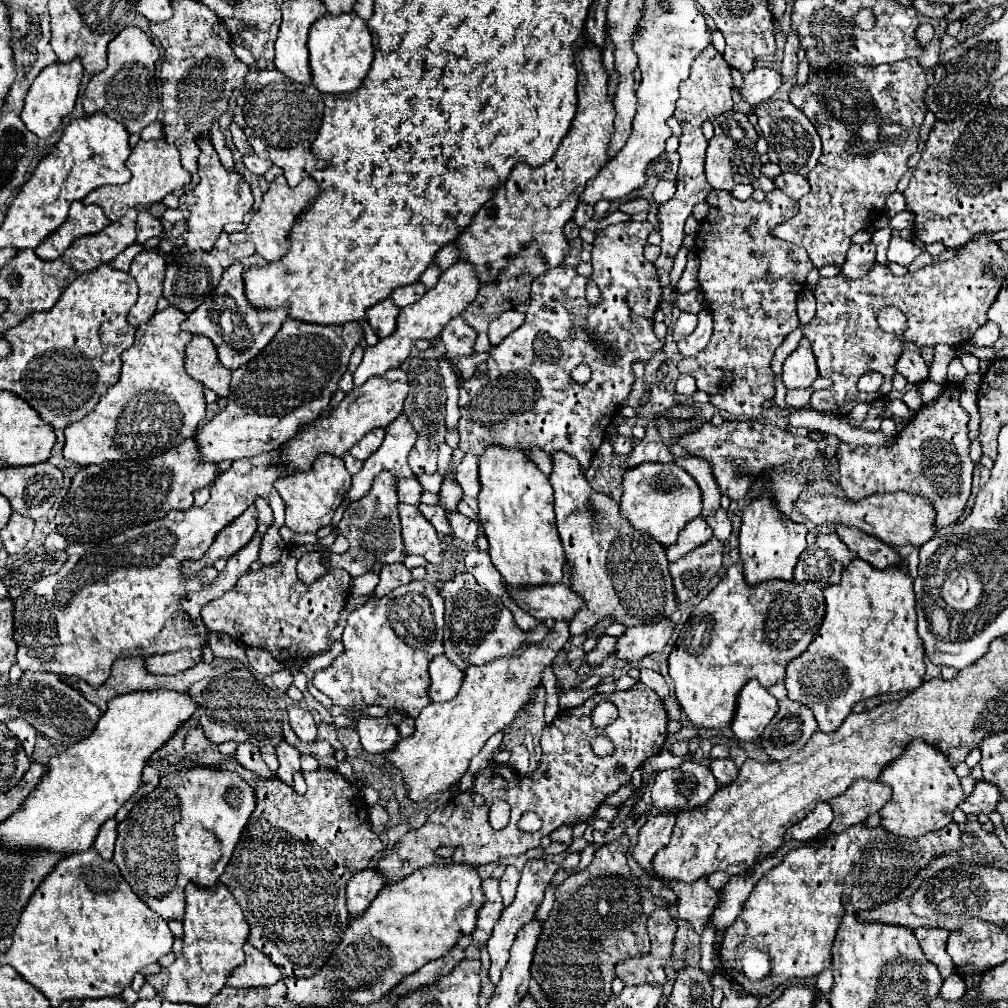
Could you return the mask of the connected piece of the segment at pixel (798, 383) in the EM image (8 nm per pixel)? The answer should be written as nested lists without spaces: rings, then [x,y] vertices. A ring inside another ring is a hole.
[[[801,340],[797,350],[793,354],[789,354],[789,358],[783,364],[783,384],[787,390],[797,390],[797,388],[811,388],[813,382],[817,380],[819,372],[817,372],[817,364],[815,364],[815,356],[811,350],[809,340]]]

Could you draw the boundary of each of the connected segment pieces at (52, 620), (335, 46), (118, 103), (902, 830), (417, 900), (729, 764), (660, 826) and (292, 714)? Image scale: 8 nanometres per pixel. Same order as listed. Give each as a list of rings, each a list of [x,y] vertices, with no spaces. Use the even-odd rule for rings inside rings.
[[[271,450],[255,458],[235,460],[227,472],[217,476],[211,486],[211,498],[203,508],[193,506],[183,512],[173,510],[165,518],[131,528],[127,534],[97,544],[75,542],[67,546],[65,552],[69,558],[55,574],[45,576],[45,572],[41,572],[41,576],[37,576],[37,582],[29,584],[29,588],[25,588],[21,596],[13,598],[17,664],[21,666],[21,670],[69,674],[87,680],[91,686],[101,686],[109,678],[111,664],[117,658],[147,658],[153,654],[169,654],[183,648],[205,650],[208,642],[197,632],[197,624],[191,620],[191,616],[181,608],[181,596],[185,596],[189,590],[203,590],[217,578],[219,572],[211,566],[201,570],[193,578],[183,578],[179,572],[179,562],[187,558],[201,558],[213,544],[217,532],[233,522],[257,496],[263,496],[271,504],[274,516],[273,525],[263,537],[259,560],[263,564],[275,564],[279,560],[281,550],[285,548],[285,542],[279,534],[279,529],[285,525],[285,502],[273,488],[273,482],[287,470],[287,464],[281,462],[281,456],[281,450]]]
[[[357,14],[323,16],[309,30],[309,60],[313,84],[323,94],[345,94],[361,86],[373,62],[373,42],[365,20]]]
[[[137,26],[125,28],[109,42],[109,60],[107,68],[95,76],[91,76],[85,94],[83,108],[85,114],[95,114],[103,110],[113,120],[125,124],[125,128],[135,134],[145,126],[157,120],[159,112],[159,94],[155,86],[155,62],[159,58],[159,48],[151,42],[151,38]]]
[[[911,740],[903,754],[883,768],[879,780],[893,790],[891,800],[879,810],[881,828],[903,838],[921,838],[931,830],[947,826],[953,810],[965,800],[959,778],[949,766],[945,754],[923,740]]]
[[[451,864],[419,868],[413,876],[397,882],[391,888],[381,890],[369,910],[361,918],[353,918],[349,922],[349,928],[345,930],[337,952],[333,952],[331,956],[335,964],[329,960],[329,968],[321,968],[321,972],[311,978],[285,978],[287,998],[293,1000],[293,1004],[301,1006],[331,1006],[343,1000],[365,1006],[383,998],[405,974],[411,974],[427,962],[445,956],[463,936],[473,934],[477,924],[477,912],[485,904],[481,882],[481,876],[471,864]]]
[[[713,758],[709,768],[713,770],[713,776],[717,778],[719,786],[727,786],[733,780],[737,780],[737,776],[739,776],[739,768],[735,766],[735,762],[731,758]]]
[[[673,814],[649,816],[647,822],[641,826],[633,858],[643,868],[649,870],[649,864],[651,864],[651,858],[655,856],[655,852],[659,852],[663,846],[669,844],[673,826],[675,826],[675,816]]]
[[[291,706],[289,708],[289,724],[303,742],[313,742],[317,738],[317,724],[309,710],[305,710],[301,706]]]

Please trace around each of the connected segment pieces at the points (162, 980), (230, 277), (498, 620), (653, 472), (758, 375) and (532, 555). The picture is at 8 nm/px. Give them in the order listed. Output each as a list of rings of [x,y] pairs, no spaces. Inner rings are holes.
[[[187,884],[187,908],[183,918],[183,954],[171,964],[161,968],[159,974],[147,976],[147,982],[157,994],[169,1002],[191,1002],[195,1006],[207,1006],[209,1000],[225,986],[229,974],[245,962],[243,944],[249,934],[249,924],[243,916],[241,906],[233,894],[223,886],[201,888]]]
[[[235,262],[229,266],[229,270],[225,270],[213,294],[201,306],[197,306],[187,316],[185,322],[181,322],[181,328],[191,334],[207,336],[215,344],[221,364],[227,366],[229,370],[237,370],[241,364],[249,362],[273,340],[273,336],[277,334],[281,324],[287,320],[287,316],[289,312],[283,306],[259,310],[247,300],[245,286],[243,286],[243,266]]]
[[[469,572],[455,574],[447,582],[443,582],[441,596],[445,600],[443,648],[445,648],[445,656],[459,670],[465,670],[475,664],[491,662],[497,656],[505,656],[507,652],[515,652],[521,644],[541,642],[549,634],[549,628],[545,628],[545,626],[537,626],[527,632],[521,630],[515,624],[511,610],[505,608],[505,604],[501,604],[501,600],[497,600],[497,596],[493,596],[491,592],[485,592],[485,588],[481,588]]]
[[[639,464],[625,472],[623,476],[623,496],[621,496],[621,516],[629,520],[633,530],[649,534],[663,548],[677,542],[679,530],[693,518],[701,514],[701,490],[697,482],[677,464]]]
[[[775,188],[765,196],[763,202],[737,200],[733,198],[731,192],[711,190],[705,202],[709,204],[709,212],[695,236],[695,248],[701,260],[699,286],[713,314],[715,328],[707,348],[697,356],[689,358],[687,364],[683,358],[679,362],[679,372],[683,374],[687,366],[689,374],[697,380],[697,386],[713,396],[711,404],[715,404],[719,410],[725,410],[737,418],[757,418],[763,410],[763,404],[771,400],[775,394],[771,360],[777,346],[785,340],[785,336],[799,326],[797,296],[805,288],[805,278],[807,272],[813,268],[813,264],[805,248],[779,240],[771,234],[775,226],[791,220],[797,214],[797,202],[785,196],[781,190]],[[725,372],[733,376],[729,388],[723,388]]]
[[[487,448],[483,456],[479,456],[479,520],[483,524],[485,536],[489,540],[489,556],[493,566],[505,578],[511,588],[529,588],[543,584],[557,584],[565,580],[565,552],[555,526],[553,512],[553,488],[549,478],[523,454],[507,448]]]

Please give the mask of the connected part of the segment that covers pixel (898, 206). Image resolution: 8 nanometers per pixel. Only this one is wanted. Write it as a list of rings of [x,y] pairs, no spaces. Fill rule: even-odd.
[[[893,192],[893,194],[887,198],[887,202],[885,202],[885,210],[887,210],[889,216],[895,216],[895,214],[903,212],[903,210],[905,210],[903,194],[901,194],[901,192]]]

